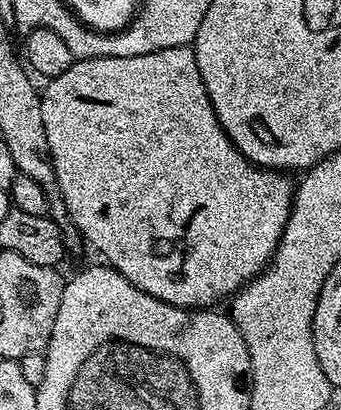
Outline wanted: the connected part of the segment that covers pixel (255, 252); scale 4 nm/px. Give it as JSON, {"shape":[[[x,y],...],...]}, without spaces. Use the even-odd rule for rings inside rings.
{"shape":[[[184,45],[183,47],[167,47],[167,51],[155,51],[151,55],[135,55],[131,59],[111,59],[110,57],[87,57],[84,59],[74,60],[71,67],[67,67],[67,71],[63,71],[63,75],[52,78],[48,82],[49,85],[43,89],[41,93],[41,106],[43,107],[43,127],[47,127],[47,147],[51,147],[51,159],[53,160],[53,170],[57,176],[57,186],[61,192],[61,198],[65,200],[65,206],[69,212],[69,221],[72,228],[76,229],[78,234],[94,249],[95,252],[101,253],[100,260],[108,265],[110,269],[119,271],[131,283],[135,283],[135,287],[139,287],[139,291],[147,291],[147,295],[151,295],[155,299],[159,299],[168,305],[174,305],[180,309],[208,309],[217,307],[221,300],[232,298],[233,294],[241,292],[254,277],[258,277],[265,270],[266,265],[273,260],[273,252],[277,250],[277,244],[281,242],[283,231],[287,227],[287,219],[289,212],[293,210],[293,199],[295,196],[294,182],[289,182],[284,172],[275,169],[262,169],[260,165],[252,165],[249,160],[240,153],[231,143],[231,139],[223,131],[223,127],[219,123],[219,119],[213,110],[211,99],[207,95],[207,87],[203,87],[203,75],[199,75],[199,63],[195,59],[192,48]]]}

